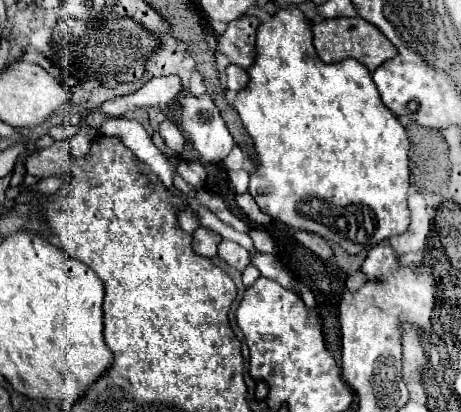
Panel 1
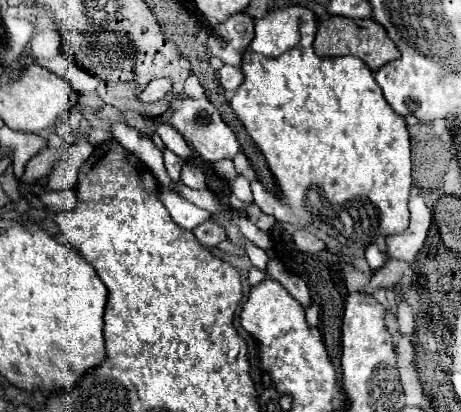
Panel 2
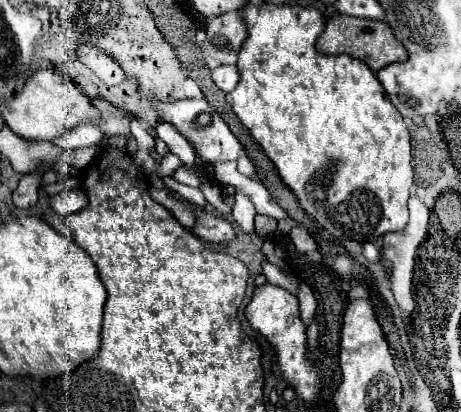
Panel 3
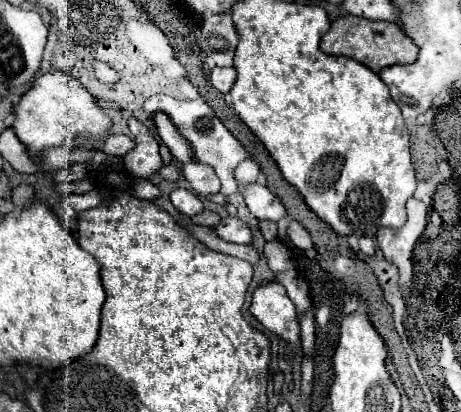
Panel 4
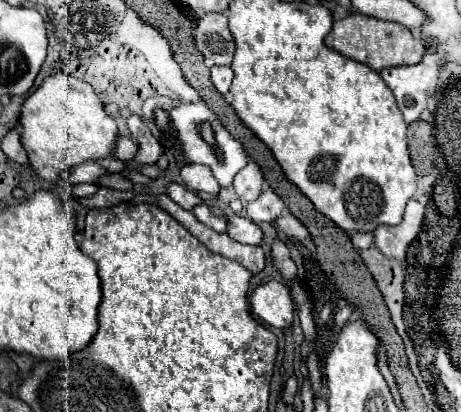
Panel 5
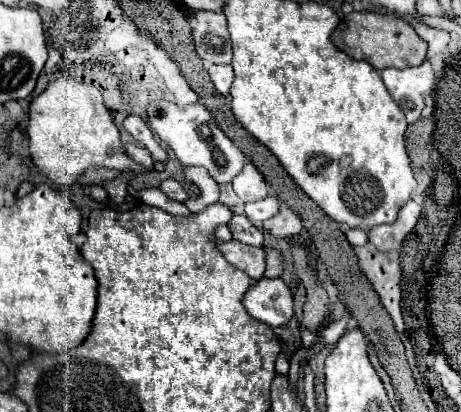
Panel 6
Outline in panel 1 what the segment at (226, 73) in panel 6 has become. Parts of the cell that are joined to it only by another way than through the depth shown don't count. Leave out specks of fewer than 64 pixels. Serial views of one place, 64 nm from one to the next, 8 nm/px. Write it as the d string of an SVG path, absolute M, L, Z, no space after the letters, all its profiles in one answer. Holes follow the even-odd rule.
M230 64L226 72L228 72L228 88L230 90L240 92L242 88L246 88L246 84L248 84L248 72L244 68L240 68L236 64Z

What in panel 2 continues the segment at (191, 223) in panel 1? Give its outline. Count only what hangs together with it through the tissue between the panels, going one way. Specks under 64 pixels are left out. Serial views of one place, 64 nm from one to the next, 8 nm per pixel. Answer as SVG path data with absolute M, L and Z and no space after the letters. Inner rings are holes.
M162 188L162 190L160 190L160 200L162 200L164 206L168 208L172 220L174 220L178 226L182 226L184 230L194 230L196 226L200 226L204 220L210 218L208 212L200 210L198 206L194 206L194 204L188 202L188 200L184 200L182 196L178 196L178 194L172 192L172 190Z

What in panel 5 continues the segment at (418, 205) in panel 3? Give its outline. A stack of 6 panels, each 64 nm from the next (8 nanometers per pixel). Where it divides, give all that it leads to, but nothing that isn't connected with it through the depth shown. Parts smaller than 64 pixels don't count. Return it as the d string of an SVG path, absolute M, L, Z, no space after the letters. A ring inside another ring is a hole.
M410 200L406 206L406 214L402 224L398 226L380 226L374 232L374 246L388 258L402 262L406 268L406 250L418 236L424 220L426 206L418 200Z

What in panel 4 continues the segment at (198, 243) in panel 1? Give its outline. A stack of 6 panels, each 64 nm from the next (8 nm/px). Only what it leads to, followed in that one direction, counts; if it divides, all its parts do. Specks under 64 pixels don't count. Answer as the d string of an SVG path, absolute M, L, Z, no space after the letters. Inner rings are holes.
M184 188L172 190L170 200L174 208L180 210L182 214L198 214L198 210L202 210L202 202L190 190L184 190ZM224 218L220 220L216 226L212 226L214 234L226 242L234 242L234 244L250 244L252 240L252 232L250 228L240 220L240 218Z

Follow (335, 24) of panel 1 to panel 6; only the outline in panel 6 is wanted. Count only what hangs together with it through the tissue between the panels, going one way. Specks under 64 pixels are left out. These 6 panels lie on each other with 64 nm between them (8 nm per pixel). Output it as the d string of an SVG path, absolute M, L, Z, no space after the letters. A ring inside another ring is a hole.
M352 12L344 16L330 40L336 44L338 50L346 52L356 60L366 60L376 70L420 66L428 50L428 44L414 32L408 22L378 12Z

